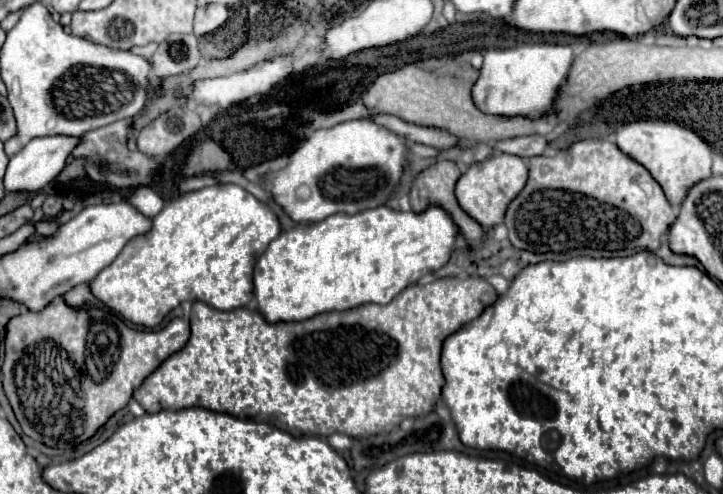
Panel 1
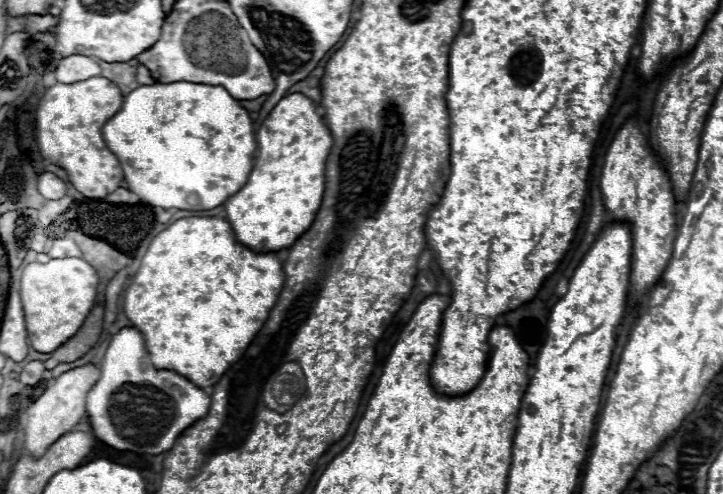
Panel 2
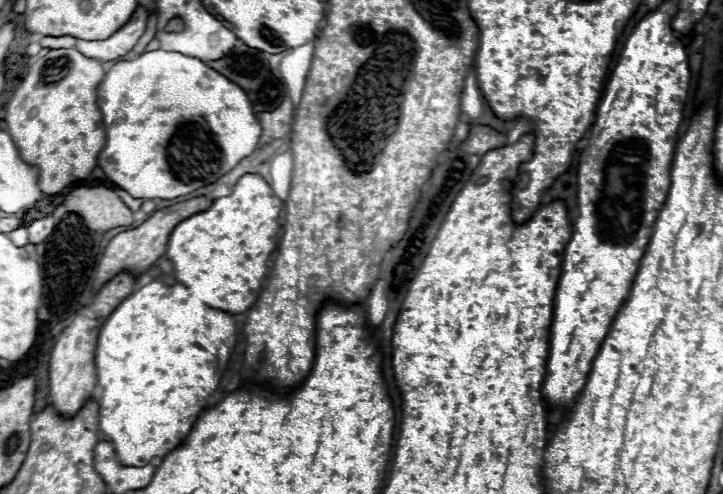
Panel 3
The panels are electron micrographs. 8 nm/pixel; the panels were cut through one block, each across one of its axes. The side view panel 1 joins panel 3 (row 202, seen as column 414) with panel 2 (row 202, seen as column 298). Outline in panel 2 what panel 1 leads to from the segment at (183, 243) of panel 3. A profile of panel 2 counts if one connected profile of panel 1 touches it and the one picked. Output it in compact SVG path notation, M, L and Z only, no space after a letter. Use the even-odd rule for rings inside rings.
M296 92L284 96L274 106L270 116L262 122L260 130L256 132L256 140L258 158L248 176L248 182L240 192L236 192L224 202L224 210L240 244L248 246L254 252L278 252L282 248L290 248L296 242L296 238L312 226L312 220L320 208L324 194L324 162L332 148L332 134L324 126L322 118L316 114L312 100Z

